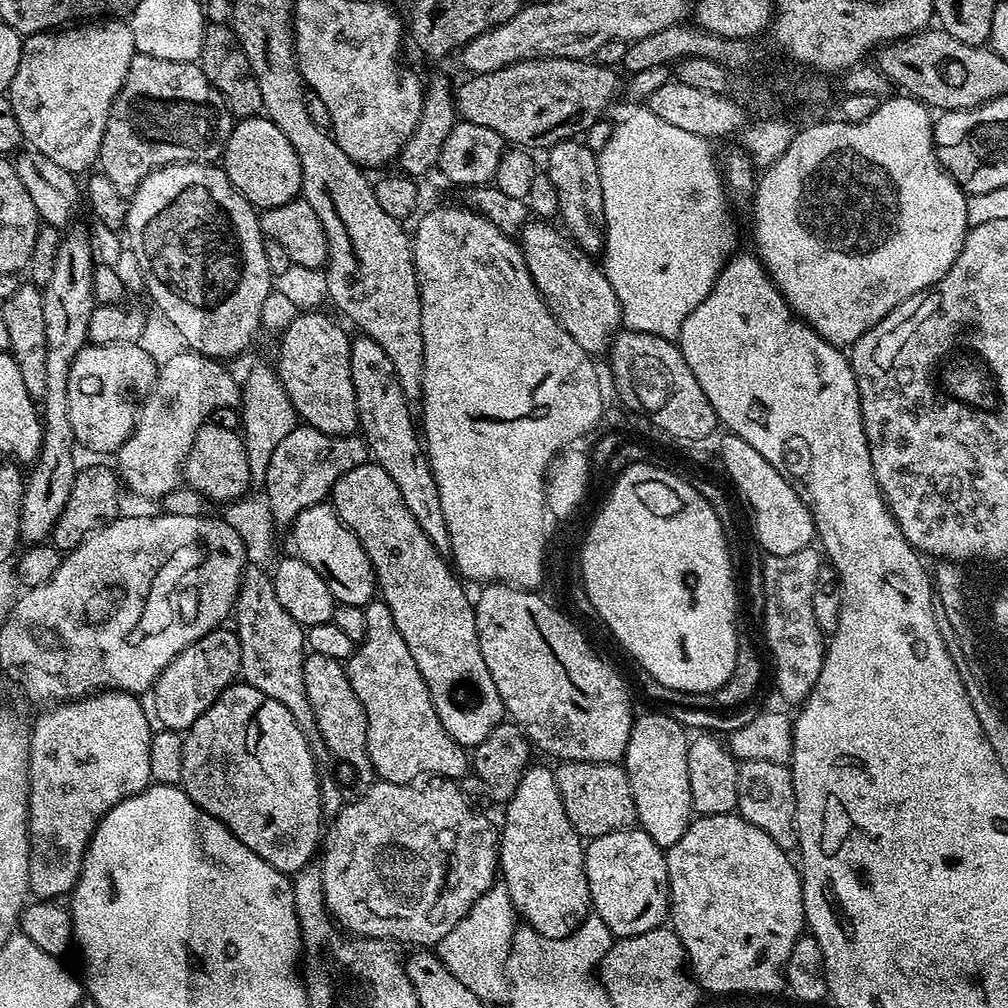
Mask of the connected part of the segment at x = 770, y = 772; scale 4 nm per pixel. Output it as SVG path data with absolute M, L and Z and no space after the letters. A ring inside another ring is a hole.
M746 760L740 764L740 785L738 786L738 802L736 812L746 822L758 826L758 830L766 830L778 846L786 850L797 847L796 839L796 799L792 774L788 764L775 764L765 760Z

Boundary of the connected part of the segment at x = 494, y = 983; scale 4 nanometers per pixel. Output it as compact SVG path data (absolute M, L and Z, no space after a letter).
M502 882L493 884L478 902L467 912L442 938L438 945L438 955L446 970L466 986L479 1000L489 1005L500 1004L509 999L510 981L508 978L508 956L512 953L512 945L518 925L516 908L512 905L512 899L508 893L508 887Z

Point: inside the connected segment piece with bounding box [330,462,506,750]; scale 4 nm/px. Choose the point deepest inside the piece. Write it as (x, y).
(438, 622)

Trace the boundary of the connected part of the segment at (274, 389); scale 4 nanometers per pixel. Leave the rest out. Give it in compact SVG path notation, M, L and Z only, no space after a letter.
M264 364L256 365L247 374L245 380L243 378L241 390L242 439L247 450L247 460L253 481L260 482L263 481L274 447L278 446L286 434L297 425L298 417L281 386L275 369L269 365L268 367Z

